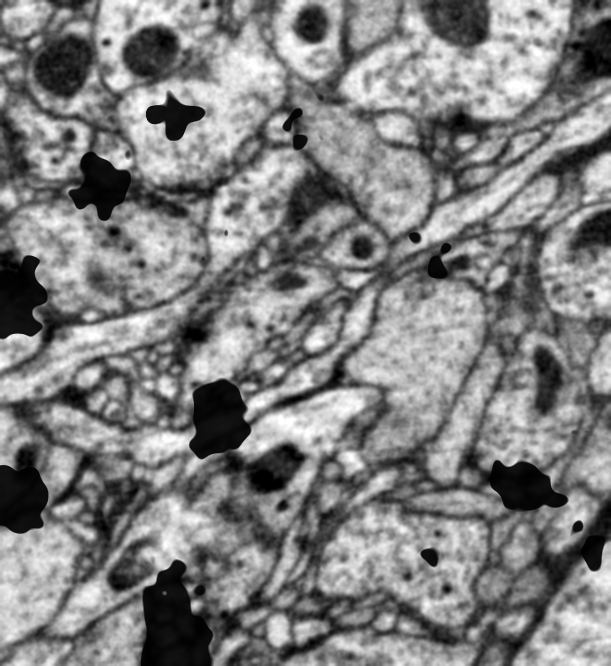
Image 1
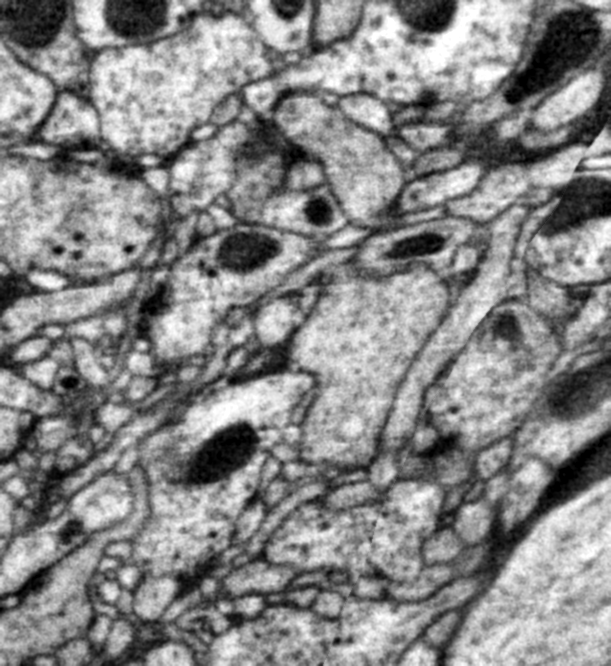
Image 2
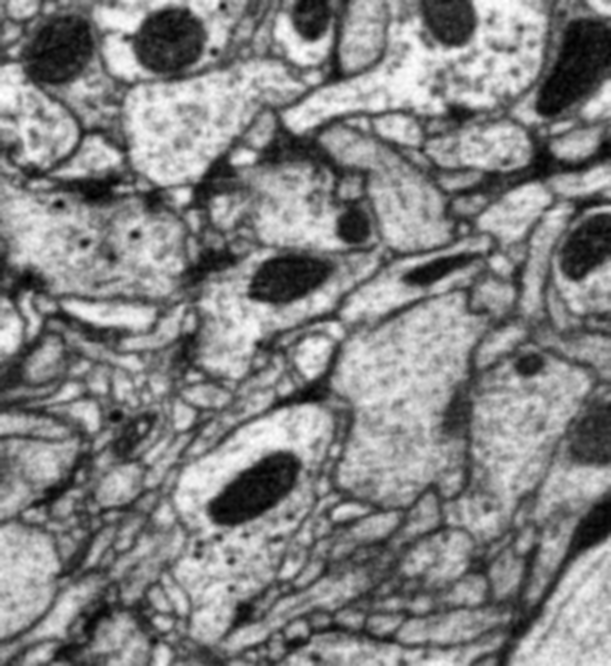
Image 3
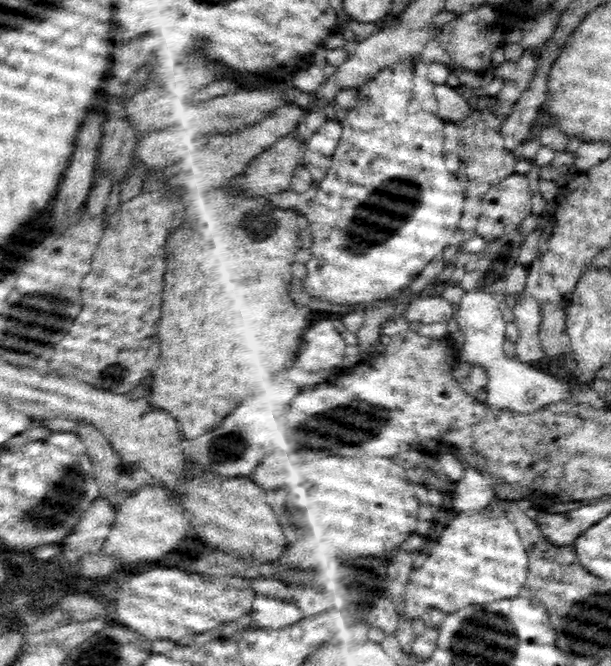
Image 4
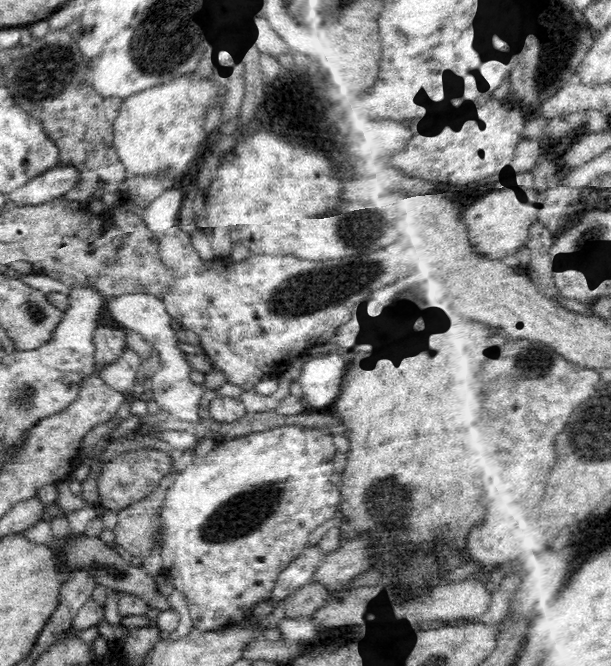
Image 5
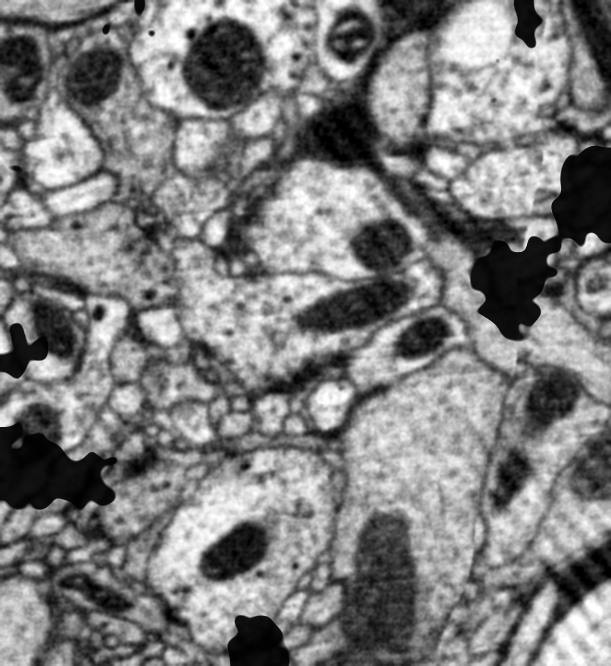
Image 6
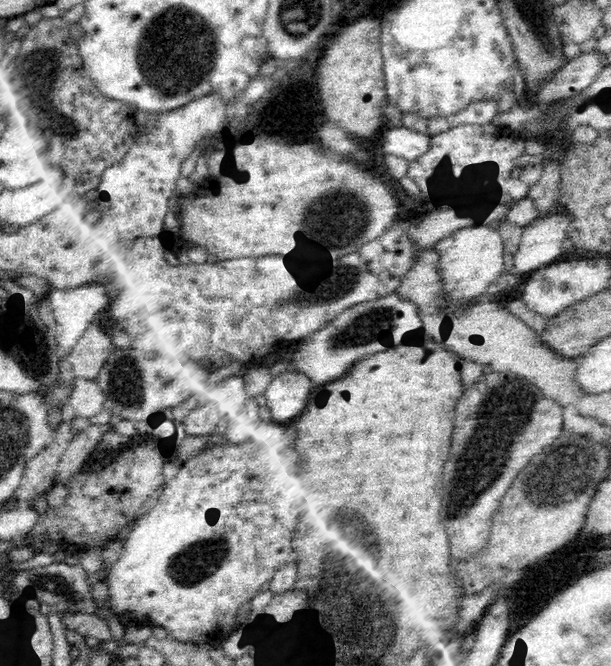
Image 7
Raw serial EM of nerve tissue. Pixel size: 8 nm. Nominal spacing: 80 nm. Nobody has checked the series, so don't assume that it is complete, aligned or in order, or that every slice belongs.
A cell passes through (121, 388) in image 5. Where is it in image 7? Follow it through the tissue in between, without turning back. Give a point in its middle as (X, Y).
(87, 398)

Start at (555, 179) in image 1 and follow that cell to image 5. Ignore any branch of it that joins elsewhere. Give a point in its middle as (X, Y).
(498, 223)

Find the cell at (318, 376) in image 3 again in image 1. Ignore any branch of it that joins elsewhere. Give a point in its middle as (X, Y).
(323, 334)

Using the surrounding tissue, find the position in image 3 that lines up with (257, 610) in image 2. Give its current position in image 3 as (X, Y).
(314, 636)

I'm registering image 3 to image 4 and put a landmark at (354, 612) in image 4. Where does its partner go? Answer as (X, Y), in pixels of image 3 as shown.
(309, 91)

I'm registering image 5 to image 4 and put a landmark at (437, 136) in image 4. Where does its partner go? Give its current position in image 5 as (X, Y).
(181, 562)

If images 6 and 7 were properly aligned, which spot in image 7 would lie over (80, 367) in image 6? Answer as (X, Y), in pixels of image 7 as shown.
(46, 371)

